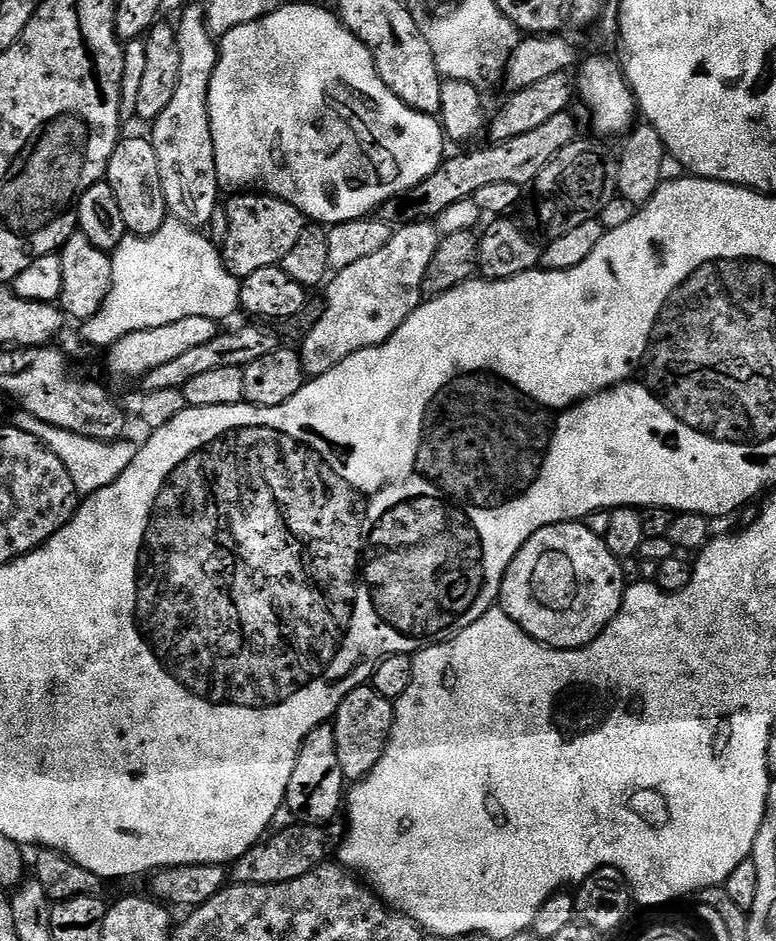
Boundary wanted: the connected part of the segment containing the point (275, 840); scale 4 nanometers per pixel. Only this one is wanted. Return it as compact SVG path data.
M297 823L293 832L280 832L277 836L268 834L255 844L246 854L234 861L230 868L230 880L235 884L250 886L270 886L290 882L294 878L302 878L302 874L310 874L315 868L329 859L328 836L323 827Z

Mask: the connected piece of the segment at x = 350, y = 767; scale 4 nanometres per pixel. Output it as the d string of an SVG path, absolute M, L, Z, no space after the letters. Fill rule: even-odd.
M370 686L355 688L346 694L334 717L338 766L342 766L345 781L359 782L370 774L370 770L374 770L374 766L378 766L378 758L382 758L392 733L393 715L393 701L382 698L382 694Z

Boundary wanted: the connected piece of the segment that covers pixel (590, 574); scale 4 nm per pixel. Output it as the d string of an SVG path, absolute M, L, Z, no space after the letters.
M583 522L551 524L534 533L534 535L524 543L522 550L518 550L518 554L510 562L510 566L506 570L504 581L500 587L500 599L498 604L526 635L537 640L539 644L547 644L549 648L584 648L591 640L597 640L597 638L601 636L606 630L608 623L615 618L618 614L618 610L622 606L626 579L624 580L624 572L620 568L623 568L621 561L617 560L614 554L610 554L604 537L598 534L590 534L590 530L586 530L586 526Z

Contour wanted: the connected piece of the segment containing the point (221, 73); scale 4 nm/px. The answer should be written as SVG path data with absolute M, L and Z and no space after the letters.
M290 2L284 8L258 18L258 22L238 26L219 37L214 78L210 78L208 113L210 114L210 130L214 138L216 177L221 189L228 191L229 188L229 193L232 194L255 190L260 194L277 196L280 200L290 202L290 206L294 206L305 218L320 226L331 226L371 217L390 198L401 196L403 192L418 186L418 182L430 178L430 174L438 170L441 160L446 156L446 151L444 152L446 137L439 119L435 115L411 109L396 97L390 87L386 86L386 83L382 82L382 78L378 76L370 50L340 21L335 11L328 9L327 12L316 4Z

